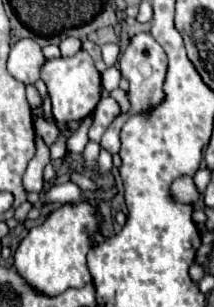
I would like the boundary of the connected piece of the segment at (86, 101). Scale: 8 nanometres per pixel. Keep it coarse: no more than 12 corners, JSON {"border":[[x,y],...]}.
{"border":[[87,51],[43,65],[57,123],[79,121],[101,99]]}

